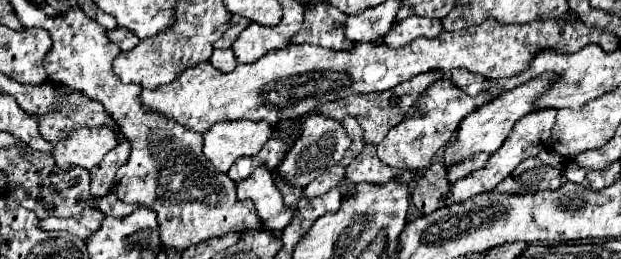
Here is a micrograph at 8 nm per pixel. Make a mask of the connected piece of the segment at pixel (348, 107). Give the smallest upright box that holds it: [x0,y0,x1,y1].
[317,73,449,145]

